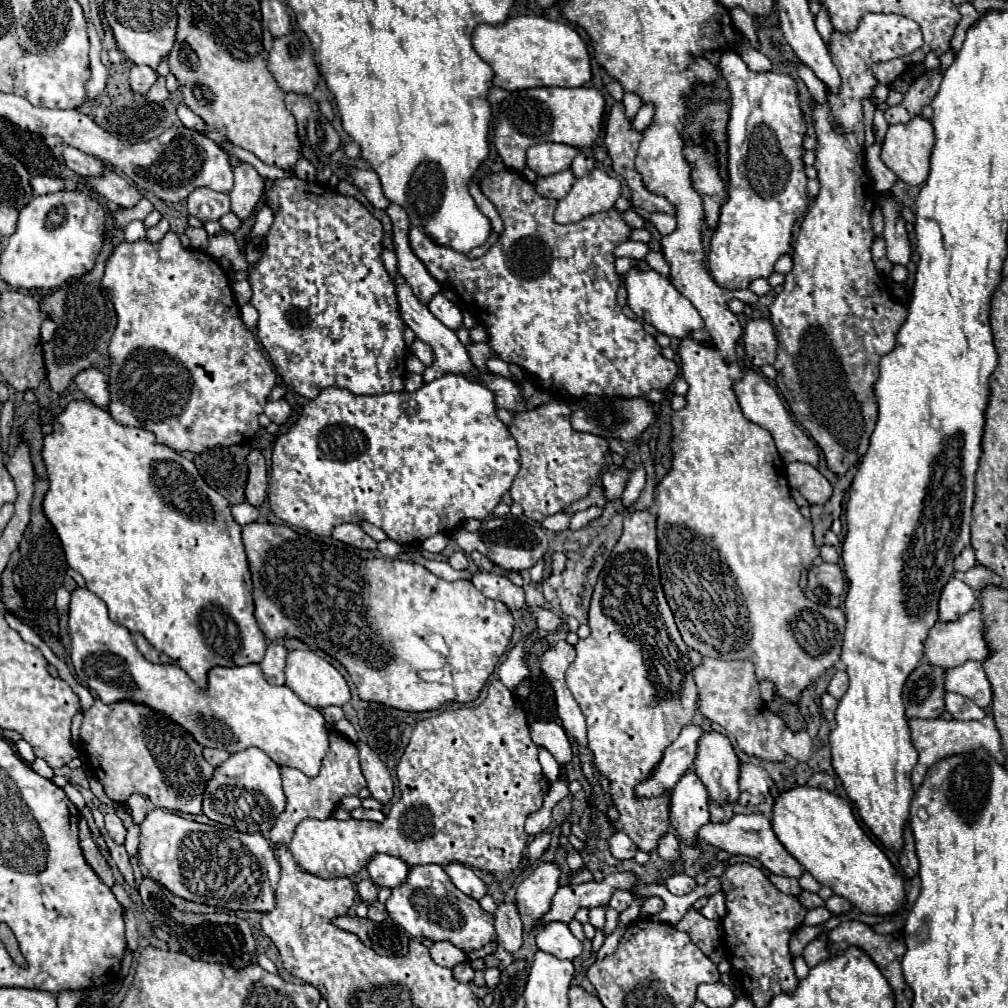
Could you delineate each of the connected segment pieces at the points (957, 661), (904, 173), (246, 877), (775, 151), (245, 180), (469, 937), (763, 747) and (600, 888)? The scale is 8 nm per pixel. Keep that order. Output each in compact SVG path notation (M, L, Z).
M970 610L968 614L964 614L964 618L960 618L956 622L936 622L924 640L924 654L928 656L932 666L938 666L944 670L962 666L966 660L980 660L982 662L988 656L988 648L982 638L980 610Z
M914 116L906 124L892 124L888 128L886 138L882 142L882 154L880 154L880 158L902 182L906 182L910 186L918 186L918 184L924 184L926 178L928 178L932 146L934 146L932 124L928 120L924 120L922 116Z
M156 808L150 810L140 824L140 858L154 880L184 900L228 910L270 912L274 908L274 888L278 884L280 864L272 852L270 842L260 832L242 834L238 830L228 830L222 824L198 824L194 820L186 820L178 814Z
M724 52L720 72L730 90L728 136L728 196L720 208L718 226L710 238L708 266L722 288L748 288L756 278L768 278L780 256L790 252L792 228L808 210L802 138L806 132L798 106L796 82L774 72L752 72L736 52Z
M246 162L234 168L234 188L230 192L230 198L232 212L240 220L246 220L254 212L262 196L264 196L264 178Z
M438 864L412 866L406 880L392 888L392 896L386 902L390 918L402 926L408 934L426 938L432 942L452 942L460 950L478 950L492 942L492 916L482 912L474 898L462 894Z
M702 656L702 664L692 670L692 678L698 686L702 716L726 728L726 732L730 732L740 750L744 750L748 756L756 756L762 760L784 760L784 750L780 748L780 734L786 724L782 716L770 712L760 698L758 678L754 674L752 662Z
M610 874L600 884L598 882L586 882L586 884L572 884L572 886L560 886L556 896L552 898L550 910L536 922L536 926L550 924L550 922L564 922L568 924L578 908L594 908L594 906L606 906L608 898L612 896L612 890L632 890L634 888L634 874Z

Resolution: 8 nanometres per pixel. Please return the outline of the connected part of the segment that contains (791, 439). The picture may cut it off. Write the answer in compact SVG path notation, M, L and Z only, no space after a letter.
M744 370L744 378L740 382L736 382L734 386L736 394L738 394L738 402L740 402L740 408L744 412L744 416L762 426L764 430L770 432L770 436L774 438L776 442L776 448L778 448L778 454L782 456L782 460L788 464L788 462L808 462L812 464L814 468L818 468L818 462L820 462L820 456L818 456L818 448L816 444L794 424L794 420L790 418L788 410L784 408L780 396L776 394L776 390L760 376L756 374L754 370Z

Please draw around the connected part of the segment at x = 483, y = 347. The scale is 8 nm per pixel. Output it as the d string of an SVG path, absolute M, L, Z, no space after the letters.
M466 344L466 350L468 350L468 356L470 356L472 364L474 364L482 374L490 374L488 368L486 368L486 364L484 364L490 356L494 356L492 350L490 350L490 346L488 346L488 344Z

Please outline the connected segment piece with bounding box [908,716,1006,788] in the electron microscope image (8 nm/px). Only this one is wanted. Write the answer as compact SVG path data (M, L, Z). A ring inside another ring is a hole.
M986 716L984 720L978 720L978 722L974 722L974 720L958 722L958 720L942 720L942 718L936 718L936 720L912 718L912 720L908 720L908 726L910 726L910 734L912 734L912 744L918 750L918 764L912 772L912 784L916 788L922 784L922 780L932 764L936 764L938 760L952 756L952 754L972 752L978 746L986 748L1000 764L1006 762L1006 756L1004 756L1002 746L1000 746L1000 732L998 732L992 716Z

